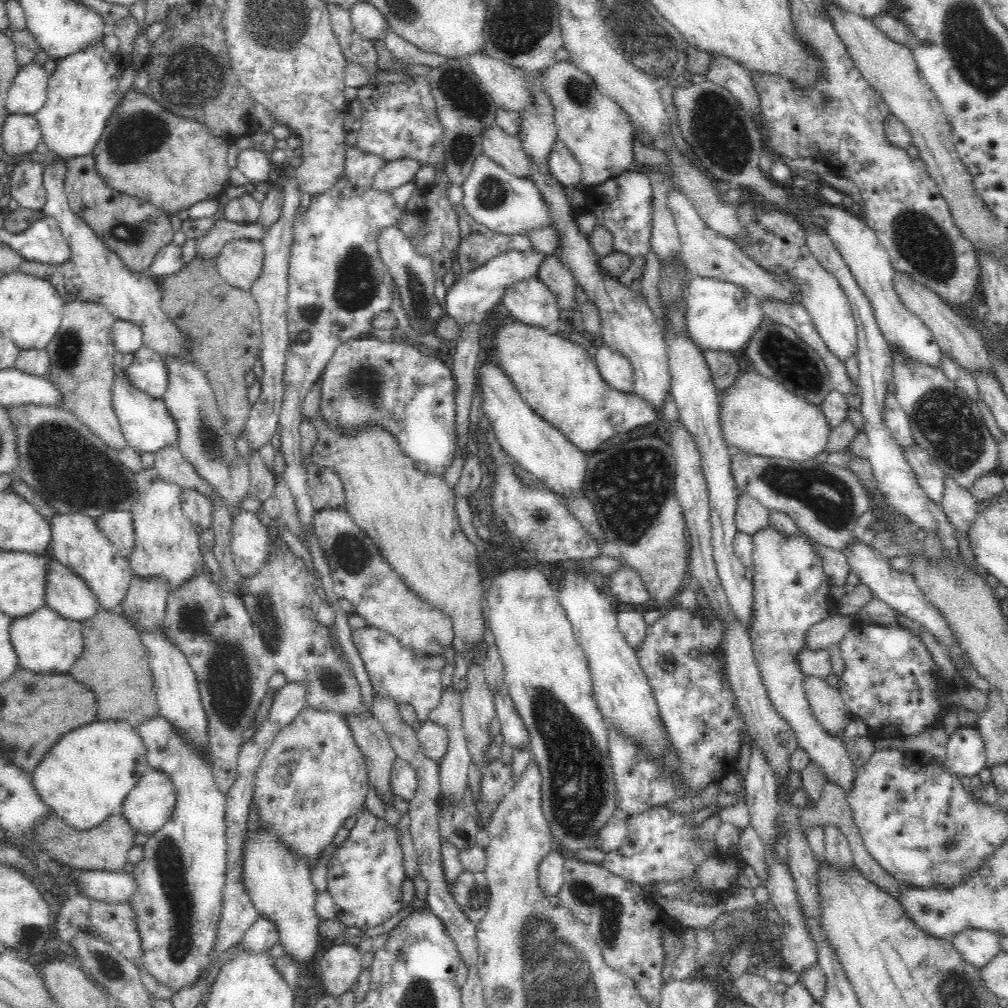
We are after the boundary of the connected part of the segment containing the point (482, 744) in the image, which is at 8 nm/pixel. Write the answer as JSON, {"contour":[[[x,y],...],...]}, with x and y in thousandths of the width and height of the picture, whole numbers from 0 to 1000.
{"contour":[[[464,654],[464,666],[461,673],[463,682],[457,688],[459,694],[457,705],[463,741],[467,756],[480,763],[480,760],[487,755],[482,752],[480,744],[488,733],[484,727],[484,718],[492,710],[490,695],[483,682],[478,659],[469,658]]]}

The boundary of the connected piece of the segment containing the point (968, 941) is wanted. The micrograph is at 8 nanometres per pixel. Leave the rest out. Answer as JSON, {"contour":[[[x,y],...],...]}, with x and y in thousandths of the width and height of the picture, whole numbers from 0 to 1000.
{"contour":[[[956,923],[942,932],[946,941],[960,956],[976,960],[987,948],[994,944],[992,930],[980,923]]]}

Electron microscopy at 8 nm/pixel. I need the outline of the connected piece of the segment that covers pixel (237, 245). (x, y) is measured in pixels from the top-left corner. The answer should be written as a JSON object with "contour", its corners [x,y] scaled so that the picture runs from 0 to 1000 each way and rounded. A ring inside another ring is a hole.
{"contour":[[[234,237],[226,240],[213,256],[217,275],[229,285],[248,289],[260,270],[262,255],[258,239]]]}

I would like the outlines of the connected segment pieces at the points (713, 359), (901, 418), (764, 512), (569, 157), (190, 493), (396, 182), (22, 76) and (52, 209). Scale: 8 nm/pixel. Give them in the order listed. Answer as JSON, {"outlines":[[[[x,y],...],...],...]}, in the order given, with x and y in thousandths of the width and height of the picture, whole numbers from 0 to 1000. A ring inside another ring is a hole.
{"outlines":[[[[681,318],[679,319],[679,327],[677,328],[679,328],[679,332],[681,332],[685,338],[688,339],[688,342],[692,343],[694,350],[698,352],[698,356],[700,356],[700,360],[702,360],[702,366],[704,366],[704,372],[706,372],[707,381],[715,394],[722,385],[726,385],[726,383],[730,381],[730,376],[733,374],[733,371],[737,370],[734,367],[732,357],[730,357],[728,352],[724,349],[695,345],[695,343],[684,333]]],[[[881,391],[877,399],[877,422],[895,446],[903,446],[910,441],[904,429],[903,417],[887,392]]],[[[736,489],[730,496],[729,522],[731,528],[744,532],[763,521],[763,504],[760,504],[752,495]]],[[[552,137],[544,153],[544,172],[556,183],[563,186],[571,185],[576,180],[576,169],[573,160],[565,148]]],[[[184,484],[179,491],[180,505],[184,512],[198,527],[204,527],[210,522],[211,504],[204,491],[189,484]]],[[[401,156],[384,160],[372,173],[371,186],[388,191],[392,187],[411,181],[413,172],[419,164],[416,159]]],[[[24,63],[16,71],[8,88],[5,106],[9,113],[33,114],[46,101],[49,73],[42,63]]],[[[56,157],[55,160],[42,161],[43,187],[46,190],[45,214],[56,217],[63,237],[69,243],[70,257],[63,262],[44,262],[38,259],[24,259],[19,266],[24,272],[48,277],[64,301],[73,299],[96,299],[114,317],[126,317],[139,324],[142,329],[142,343],[154,347],[160,353],[183,353],[188,357],[188,349],[183,344],[183,330],[167,316],[159,306],[161,289],[157,277],[142,269],[129,268],[89,226],[89,223],[68,205],[63,183],[66,176],[66,160]]]]}

